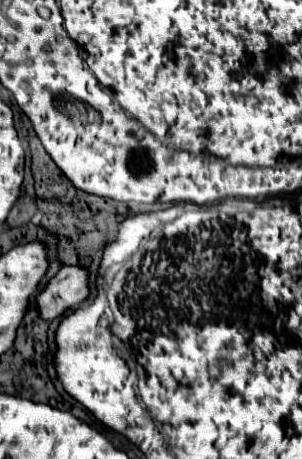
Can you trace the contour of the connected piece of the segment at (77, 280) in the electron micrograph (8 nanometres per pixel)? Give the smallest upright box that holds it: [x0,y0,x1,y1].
[35,266,89,320]

